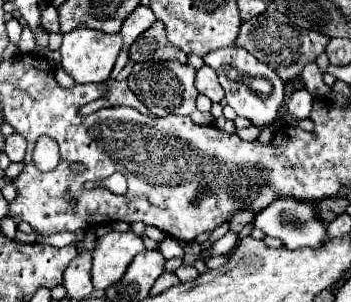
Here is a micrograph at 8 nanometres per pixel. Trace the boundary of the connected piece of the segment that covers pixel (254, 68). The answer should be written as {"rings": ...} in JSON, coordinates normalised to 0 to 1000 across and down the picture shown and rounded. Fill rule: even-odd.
{"rings":[[[652,149],[641,162],[607,162],[578,189],[578,202],[584,202],[584,215],[595,215],[601,228],[618,235],[624,275],[630,275],[630,288],[641,301],[641,334],[647,334],[647,348],[658,348],[670,361],[675,381],[715,394],[721,414],[738,421],[738,427],[749,427],[761,407],[778,407],[789,394],[795,354],[809,334],[812,281],[801,268],[801,255],[792,255],[789,242],[778,242],[755,209],[732,202],[732,189],[715,189],[715,175],[704,162],[687,162],[675,149]],[[738,255],[778,275],[778,301],[766,315],[744,315],[738,301],[726,301],[709,281],[709,268],[738,262]]]}

